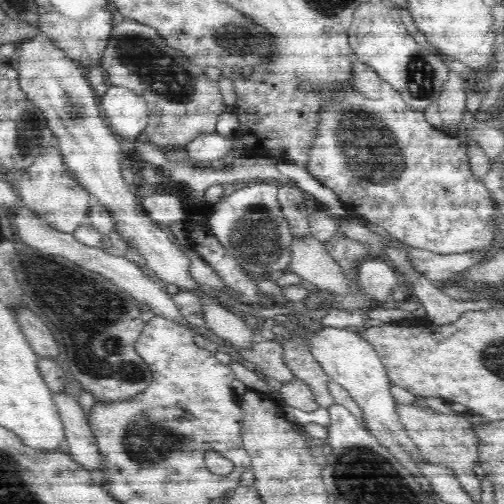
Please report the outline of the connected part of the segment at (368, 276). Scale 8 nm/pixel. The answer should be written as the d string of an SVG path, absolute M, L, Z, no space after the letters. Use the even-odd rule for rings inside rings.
M387 259L364 261L359 266L358 281L364 292L371 294L381 304L394 289L398 289L398 277Z

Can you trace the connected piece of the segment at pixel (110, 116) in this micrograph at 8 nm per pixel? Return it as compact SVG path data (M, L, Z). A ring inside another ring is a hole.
M112 85L105 94L98 97L102 115L106 116L108 124L121 138L140 138L141 132L147 128L150 122L149 108L145 98L136 94L133 90Z

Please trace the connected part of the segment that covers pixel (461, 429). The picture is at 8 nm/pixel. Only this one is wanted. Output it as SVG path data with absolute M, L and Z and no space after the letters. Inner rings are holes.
M416 395L415 402L412 404L396 403L395 409L400 418L404 418L404 428L408 430L408 434L412 434L412 442L416 442L416 446L420 446L420 450L424 450L424 454L432 458L432 464L452 468L456 476L464 476L464 478L458 478L464 492L468 492L472 500L476 502L481 500L482 486L480 486L478 476L474 474L474 468L478 464L478 444L480 442L476 440L472 424L464 418L464 414L458 416L459 413L434 412L432 408L428 408L422 395Z

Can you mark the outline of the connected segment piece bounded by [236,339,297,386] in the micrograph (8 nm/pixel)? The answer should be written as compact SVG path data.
M258 339L254 350L236 349L236 352L253 366L257 373L276 386L284 386L286 382L297 378L282 359L284 350L278 339Z

